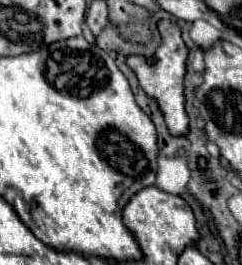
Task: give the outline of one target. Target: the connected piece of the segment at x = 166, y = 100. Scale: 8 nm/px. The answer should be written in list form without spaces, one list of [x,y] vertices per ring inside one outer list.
[[[161,18],[157,22],[157,30],[159,30],[161,42],[159,42],[159,46],[155,50],[155,62],[149,64],[145,60],[145,56],[131,54],[131,56],[127,56],[127,66],[135,72],[143,92],[149,98],[157,100],[159,110],[161,110],[161,114],[165,118],[169,134],[171,136],[187,136],[189,134],[189,116],[185,112],[185,86],[183,86],[183,78],[187,74],[189,46],[185,44],[185,40],[181,36],[181,28],[177,26],[177,22],[173,22],[169,18]]]

